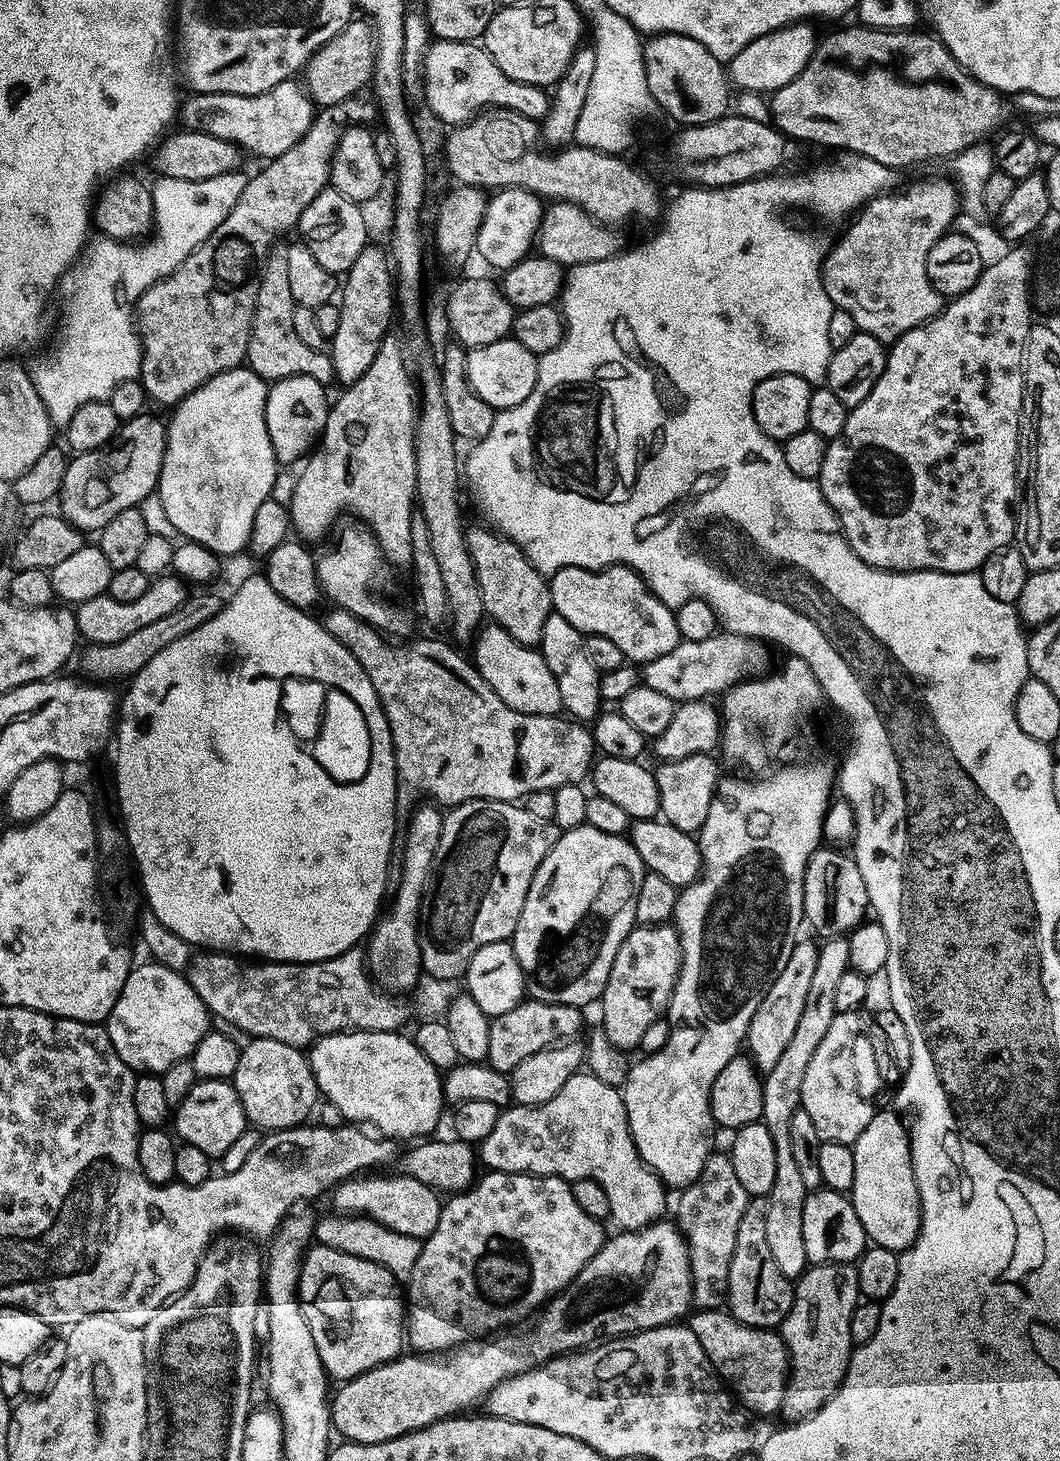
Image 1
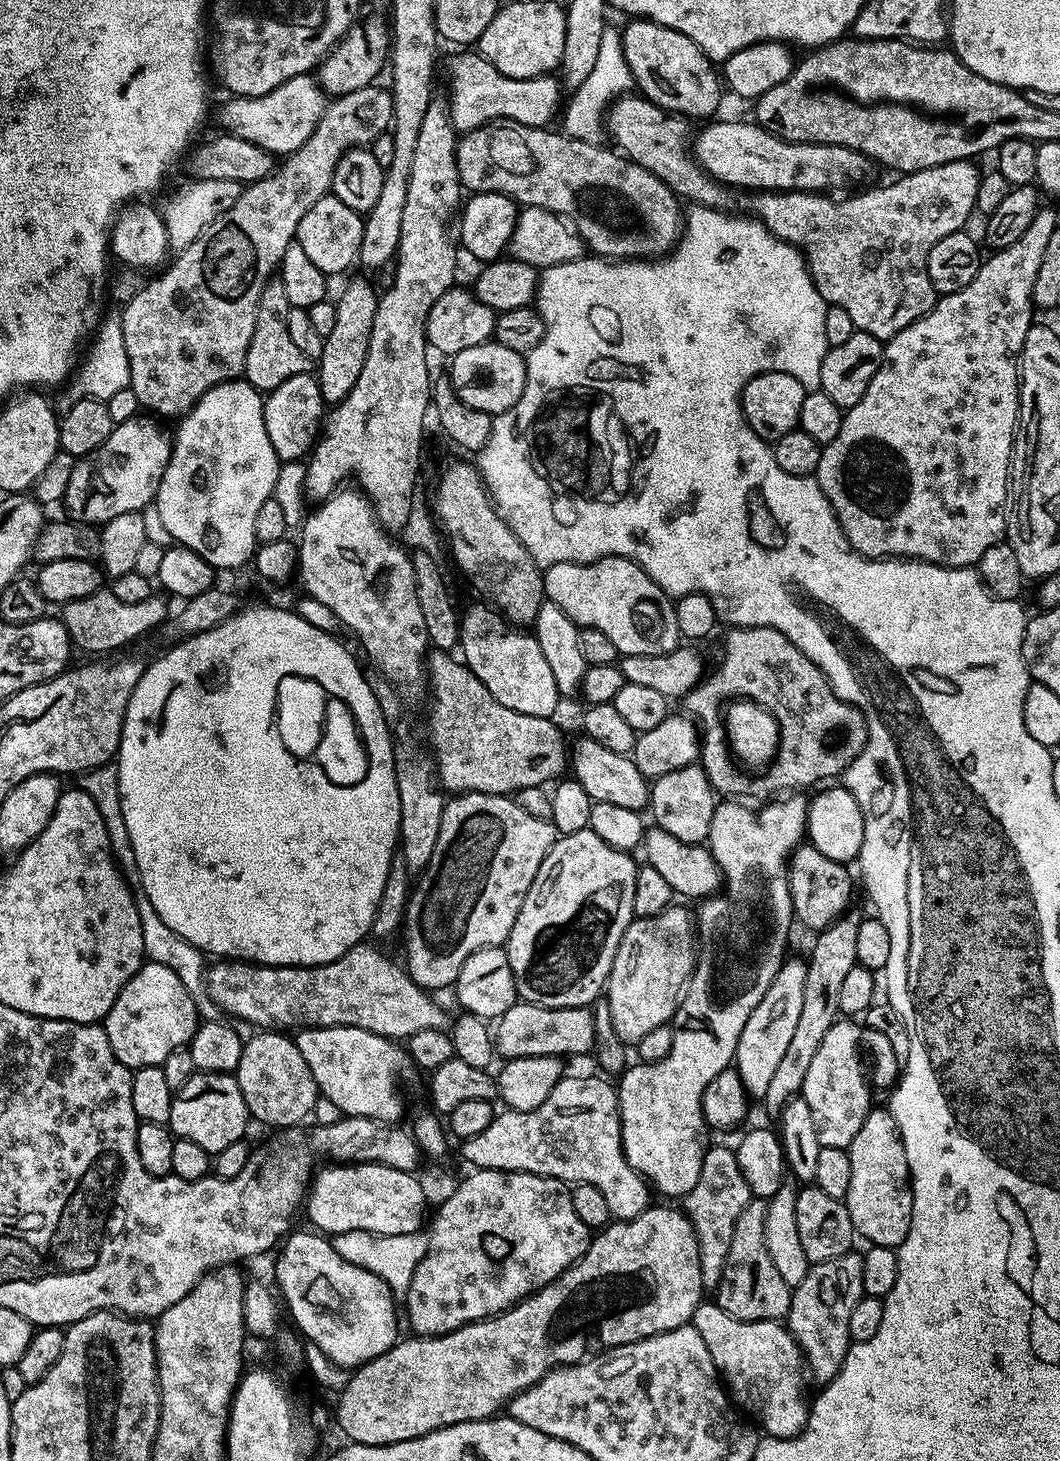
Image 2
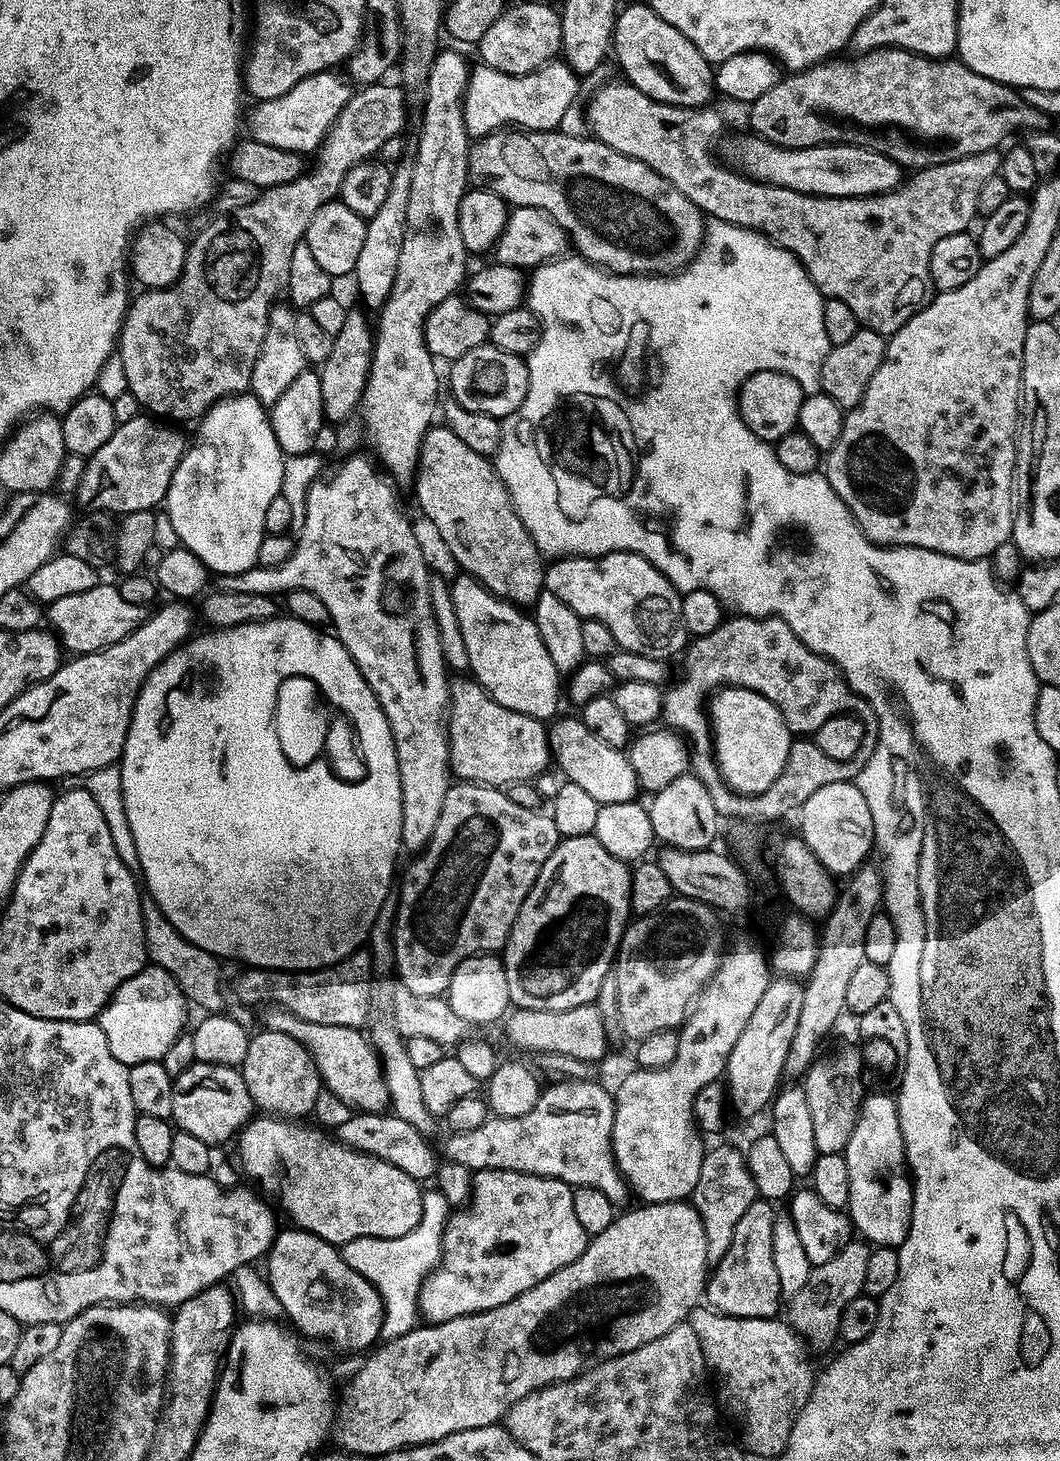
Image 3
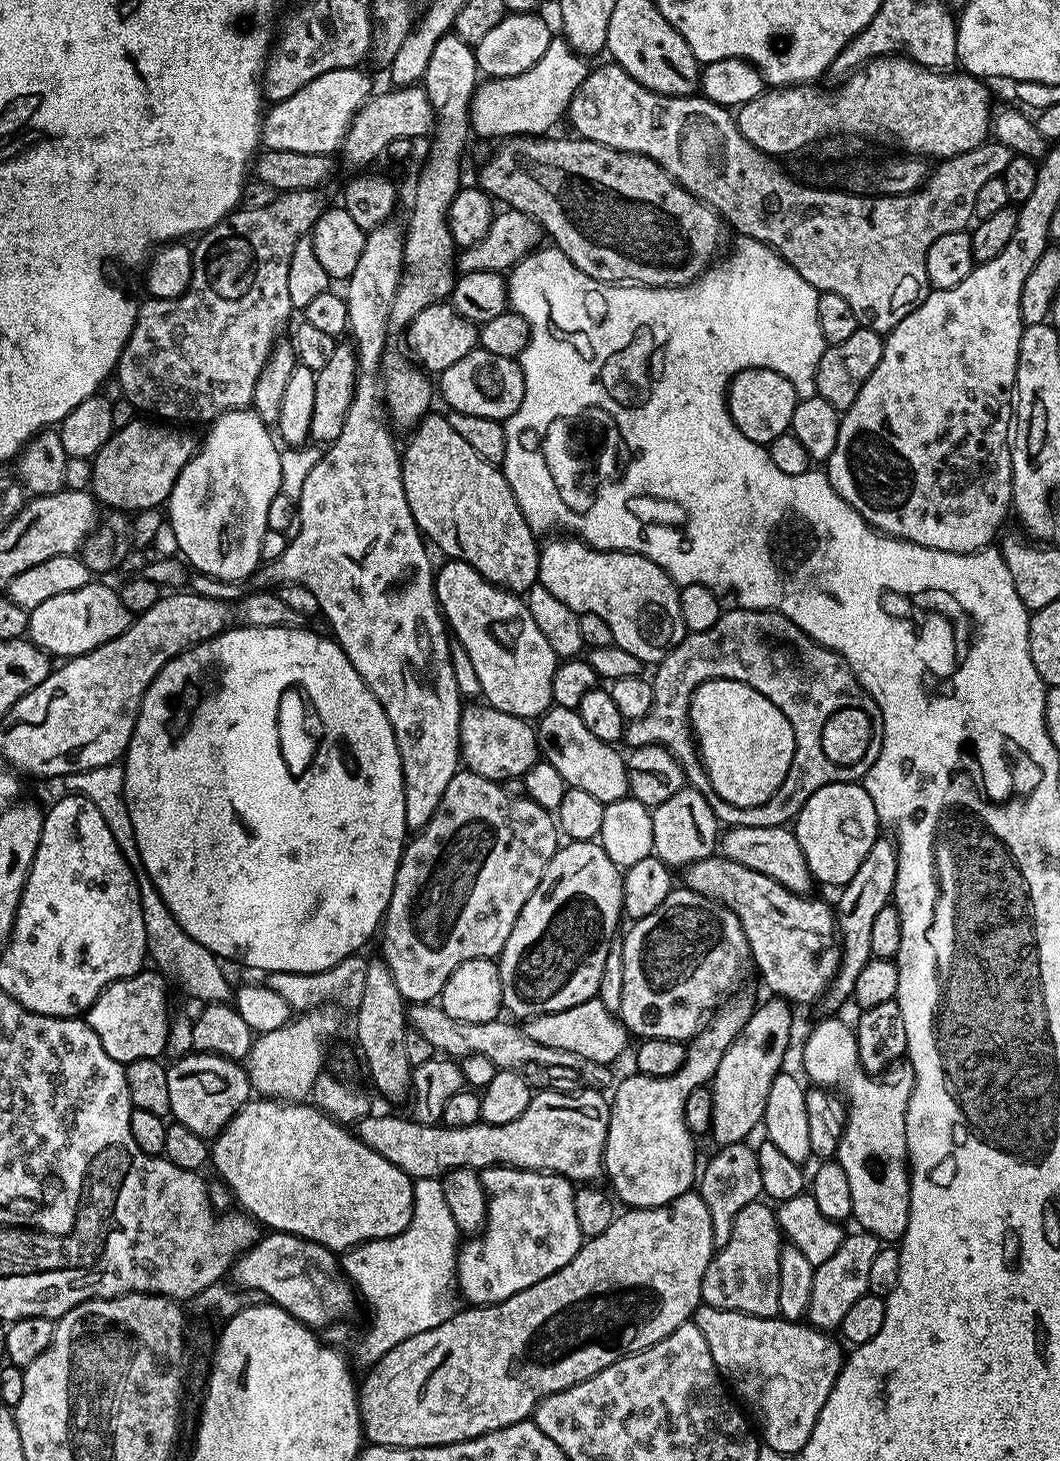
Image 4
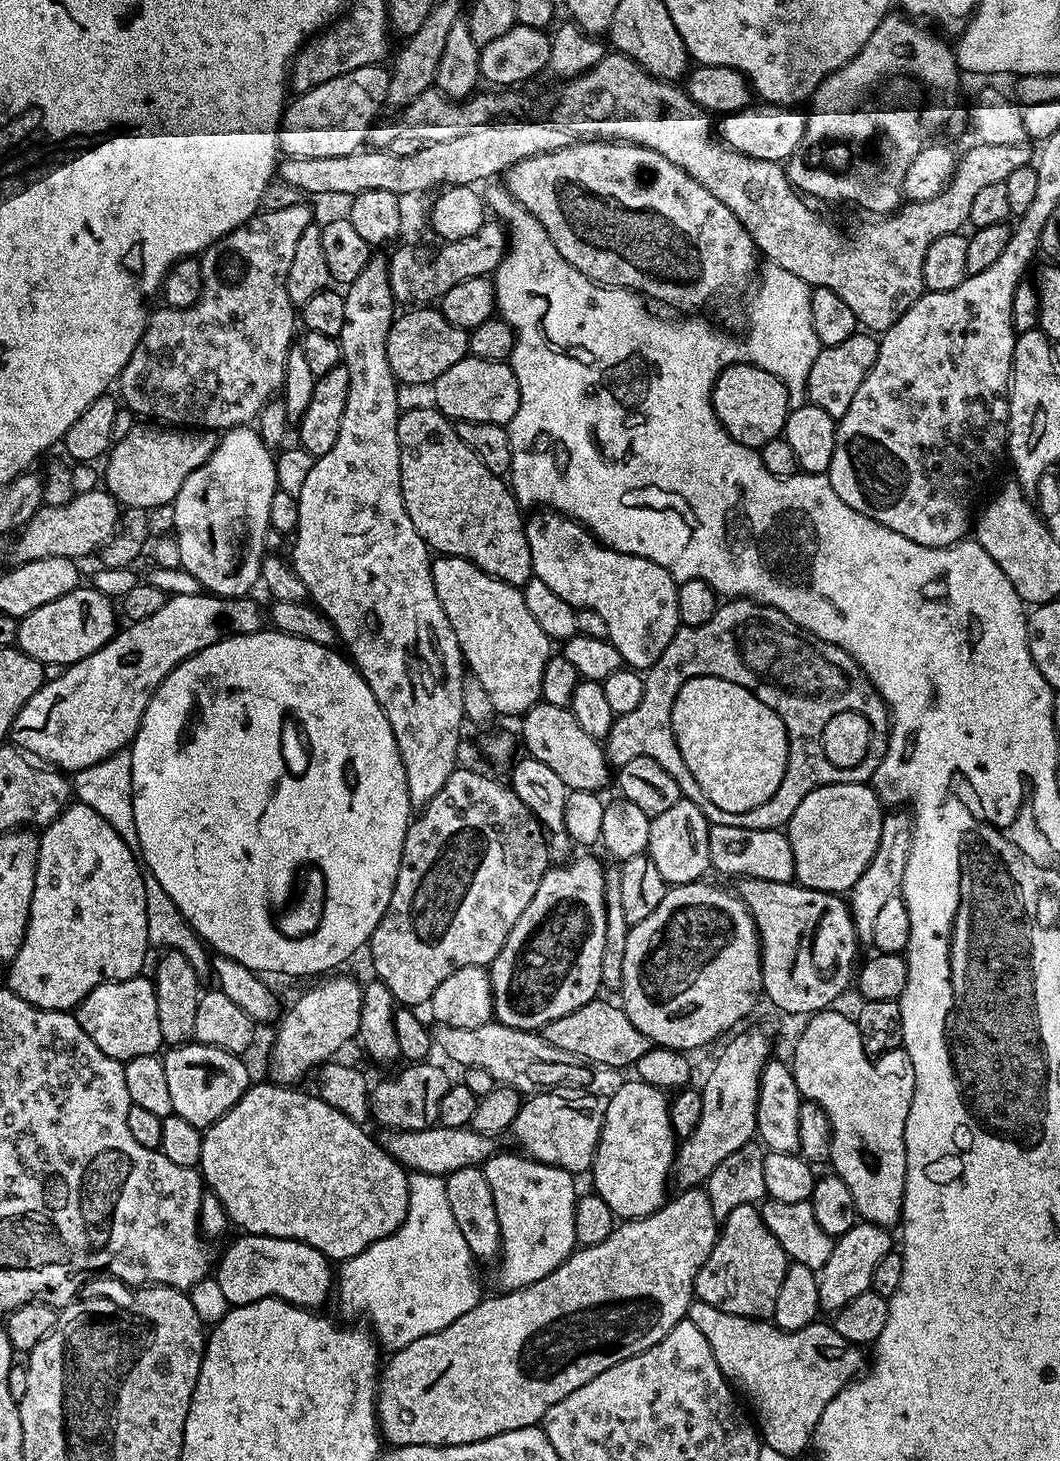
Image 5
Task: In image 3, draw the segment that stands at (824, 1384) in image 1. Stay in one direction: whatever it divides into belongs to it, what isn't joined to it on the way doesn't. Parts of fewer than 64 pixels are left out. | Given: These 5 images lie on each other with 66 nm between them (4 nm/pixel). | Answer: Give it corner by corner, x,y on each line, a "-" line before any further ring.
849,1242
842,1250
838,1250
838,1254
834,1254
834,1258
830,1258
830,1262
815,1265
806,1286
796,1296
791,1297
789,1304
792,1305
788,1308
787,1323
791,1324
813,1349
828,1348
832,1343
837,1343
842,1310
846,1310
850,1301
864,1291
866,1262
870,1259
872,1248
867,1243
859,1243

